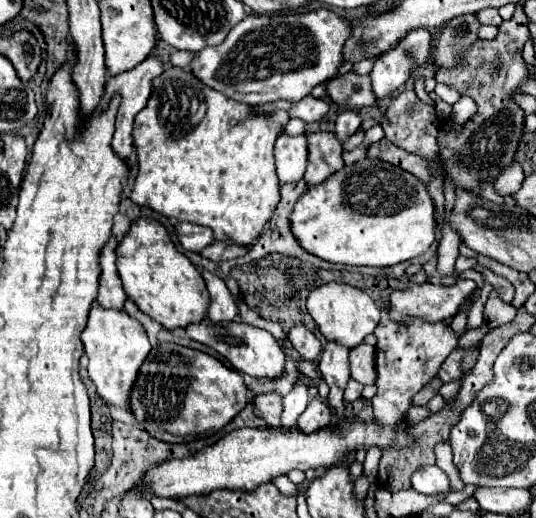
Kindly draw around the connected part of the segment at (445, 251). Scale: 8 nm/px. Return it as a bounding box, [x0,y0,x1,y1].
[438,220,460,276]

